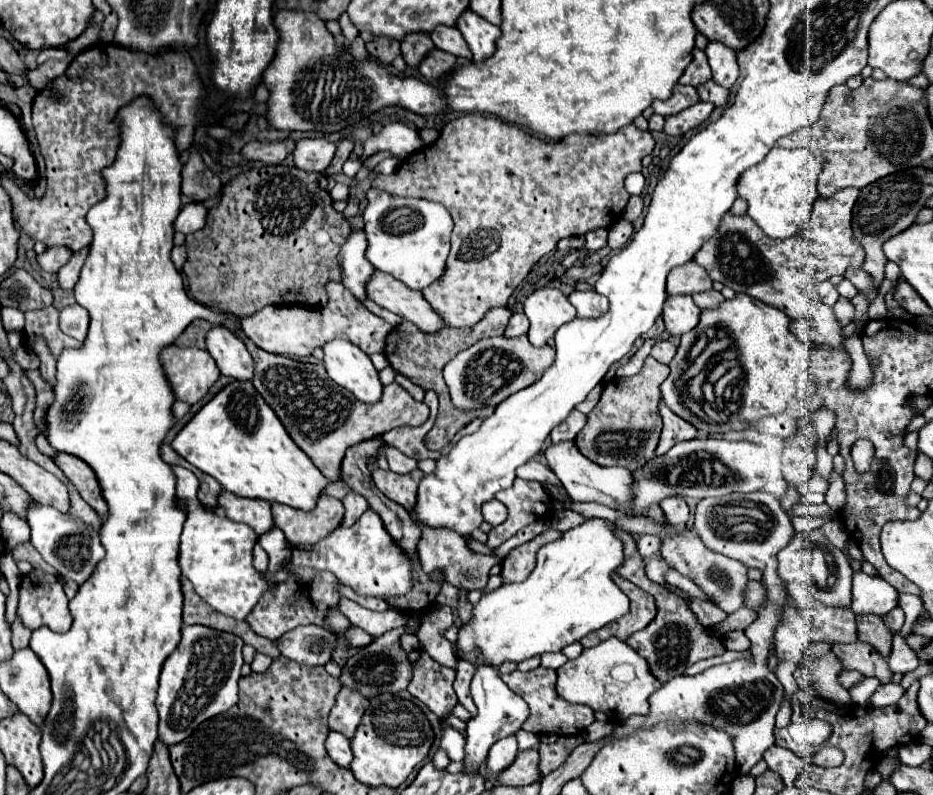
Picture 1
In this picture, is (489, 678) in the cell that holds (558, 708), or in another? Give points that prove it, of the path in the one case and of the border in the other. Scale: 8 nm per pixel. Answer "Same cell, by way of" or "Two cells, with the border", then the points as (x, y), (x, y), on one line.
Two cells, with the border (502, 676), (509, 689), (512, 689), (519, 697), (522, 697), (527, 702), (527, 705), (529, 705), (530, 715), (525, 723), (523, 723), (522, 728)

